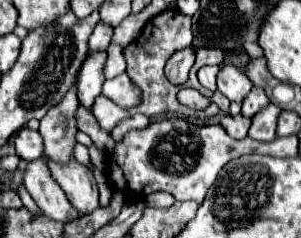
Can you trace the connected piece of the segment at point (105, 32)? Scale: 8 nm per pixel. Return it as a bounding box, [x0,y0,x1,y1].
[86,22,114,58]

